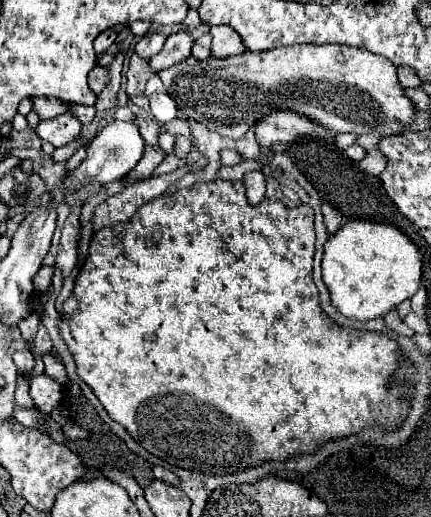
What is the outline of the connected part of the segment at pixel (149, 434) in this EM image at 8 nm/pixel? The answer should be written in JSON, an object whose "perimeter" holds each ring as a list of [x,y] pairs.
{"perimeter":[[[240,180],[198,182],[190,188],[176,190],[174,194],[152,198],[138,208],[128,222],[102,228],[92,236],[88,256],[76,278],[76,288],[62,306],[58,332],[76,362],[78,376],[92,388],[110,418],[124,426],[150,454],[168,462],[178,462],[178,468],[190,468],[204,474],[236,472],[264,460],[286,460],[300,452],[312,452],[312,448],[324,444],[332,436],[356,434],[370,422],[394,428],[406,416],[408,404],[404,398],[410,394],[404,386],[388,386],[388,376],[392,376],[402,358],[400,348],[388,334],[340,328],[322,314],[318,290],[312,282],[314,242],[314,210],[308,204],[288,208],[280,200],[264,198],[258,206],[250,206]]]}

